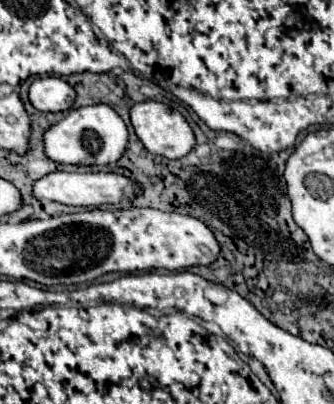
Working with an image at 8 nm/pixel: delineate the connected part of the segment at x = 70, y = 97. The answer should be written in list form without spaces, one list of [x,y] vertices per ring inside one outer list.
[[[39,77],[29,87],[29,101],[45,113],[67,111],[75,101],[75,89],[57,77]]]

